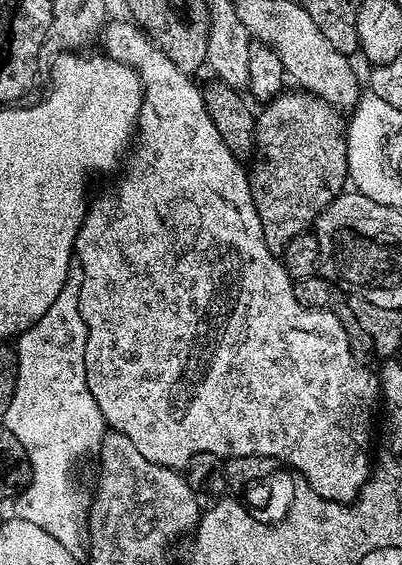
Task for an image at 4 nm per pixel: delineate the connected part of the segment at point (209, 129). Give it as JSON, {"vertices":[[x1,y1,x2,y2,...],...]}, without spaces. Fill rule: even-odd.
{"vertices":[[110,19,103,28,103,40,105,36,104,55,110,56,111,59,117,60,120,64,127,64,130,68,137,71,137,77,141,80,143,89,141,94,141,109,139,110,139,118,137,119,137,131,135,133,135,143,132,145,131,151,127,156,127,163,124,165,123,171,120,173,121,181,114,186,113,192,105,192,97,201,90,203,85,209,85,217,77,231,77,247,75,249,75,259,81,264,83,270,83,282,79,290,79,314,85,323,87,330,87,346,85,347,85,377,87,378,87,390,91,390,91,398,95,398,95,402,99,406,99,410,103,414,106,425,112,431,118,432,126,436,135,446,135,450,139,450,139,454,143,454,143,458,147,458,151,462,155,462,159,466,167,466,184,470,191,462,191,458,200,452,207,454,215,454,222,458,230,458,233,456,268,456,274,462,282,460,285,464,290,464,295,471,301,472,300,479,304,483,311,486,311,490,315,490,315,494,319,494,325,500,334,500,340,504,351,504,357,499,361,493,361,487,369,481,371,475,371,463,369,464,369,456,371,460,371,448,369,452,369,439,374,439,375,424,373,428,373,407,378,407,379,404,379,380,376,375,373,376,368,372,366,365,361,362,355,362,353,351,349,349,349,339,343,330,343,326,339,322,339,318,335,318,329,312,322,312,312,308,305,308,295,298,293,293,293,279,287,274,284,263,279,259,278,253,269,249,267,242,263,238,263,226,259,222,259,214,255,210,255,202,251,198,251,190,249,189,249,178,246,169,241,169,242,161,235,154,231,154,231,150,227,150,227,142,223,142,223,138,219,134,219,130,215,130,215,122,211,122,211,114,207,114,207,106,205,105,205,94,200,87,196,88,193,85,194,77,190,73,179,70,179,66,175,66,175,62,171,62,171,58,167,58,167,54,161,51,136,24,125,20]]}

